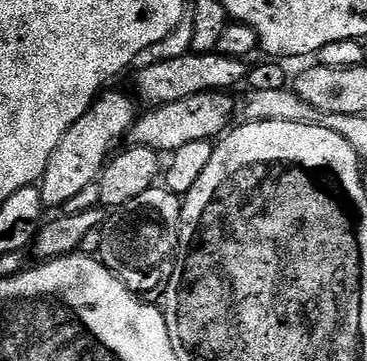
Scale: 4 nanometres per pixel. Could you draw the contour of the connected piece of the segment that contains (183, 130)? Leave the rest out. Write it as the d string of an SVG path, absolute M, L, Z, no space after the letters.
M225 92L196 94L187 100L150 109L147 112L149 114L144 113L134 122L131 131L132 145L146 146L158 152L172 152L183 148L183 144L191 144L191 140L216 139L224 135L234 121L233 102L229 97L230 95Z

